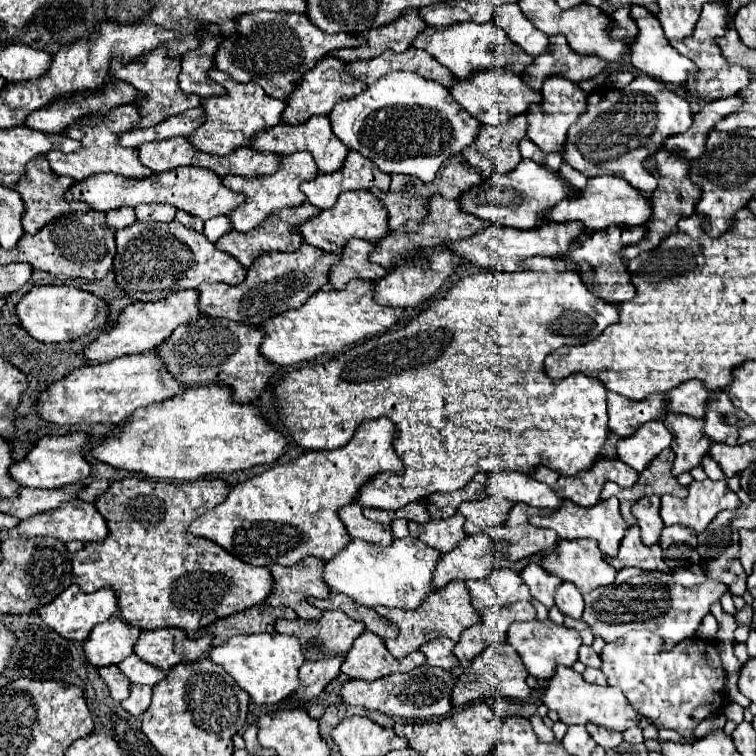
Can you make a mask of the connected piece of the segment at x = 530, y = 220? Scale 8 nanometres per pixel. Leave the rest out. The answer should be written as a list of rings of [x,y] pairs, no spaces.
[[[522,159],[514,167],[514,171],[496,173],[480,185],[474,185],[468,191],[464,191],[458,199],[458,205],[462,211],[478,219],[514,229],[530,229],[544,223],[542,211],[548,211],[550,207],[554,207],[554,203],[566,199],[570,191],[574,189],[566,181],[562,181],[556,175],[556,171],[550,171],[548,167],[538,167],[538,163],[532,163],[530,159]]]

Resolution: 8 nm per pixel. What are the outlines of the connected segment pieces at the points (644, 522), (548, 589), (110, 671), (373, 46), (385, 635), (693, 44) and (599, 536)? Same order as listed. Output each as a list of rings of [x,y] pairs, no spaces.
[[[646,495],[632,505],[632,515],[636,517],[636,521],[642,529],[642,543],[646,543],[646,545],[658,543],[660,533],[664,529],[664,523],[662,523],[658,511],[660,511],[658,495]]]
[[[530,563],[522,571],[524,583],[530,587],[530,593],[534,599],[544,603],[546,607],[554,605],[554,591],[560,587],[560,579],[544,571],[538,563]]]
[[[108,665],[108,667],[100,667],[98,669],[98,675],[102,677],[102,681],[106,683],[110,695],[114,701],[124,701],[126,695],[128,695],[128,689],[130,689],[130,681],[118,671],[116,665]]]
[[[406,11],[394,23],[388,23],[384,27],[378,27],[378,29],[372,29],[372,31],[364,33],[366,45],[356,47],[356,49],[328,51],[328,55],[350,63],[350,61],[358,61],[358,59],[378,57],[386,49],[392,49],[394,53],[404,53],[406,49],[412,47],[414,35],[418,35],[422,29],[426,29],[426,25],[422,23],[422,19],[418,19],[418,13],[416,11]]]
[[[334,595],[334,599],[308,599],[310,605],[318,607],[320,611],[328,611],[328,609],[338,609],[344,611],[348,617],[362,621],[366,625],[366,631],[382,637],[382,639],[394,639],[398,635],[398,627],[394,627],[394,623],[382,619],[372,607],[364,607],[360,603],[354,603],[352,599],[346,599],[346,595]]]
[[[706,3],[706,7],[702,7],[702,15],[694,27],[694,33],[682,41],[670,41],[670,45],[674,49],[678,49],[680,55],[694,59],[694,63],[698,67],[696,77],[680,89],[686,95],[690,95],[694,99],[702,99],[706,103],[714,101],[714,99],[726,99],[726,97],[738,95],[740,89],[746,87],[746,83],[750,79],[750,71],[746,71],[744,67],[730,67],[730,63],[726,63],[722,59],[722,51],[718,51],[718,47],[716,47],[716,37],[726,33],[726,29],[724,29],[726,15],[728,15],[728,3]]]
[[[610,497],[606,501],[598,501],[596,505],[592,507],[580,507],[576,503],[570,503],[570,501],[562,501],[562,505],[548,517],[540,517],[540,515],[534,515],[530,517],[530,523],[534,527],[546,527],[546,529],[554,529],[558,533],[560,539],[580,539],[580,537],[590,537],[590,539],[596,539],[598,541],[598,547],[604,555],[608,557],[614,557],[618,553],[618,547],[620,547],[620,541],[622,541],[622,535],[626,531],[626,523],[620,515],[620,503],[618,499]]]

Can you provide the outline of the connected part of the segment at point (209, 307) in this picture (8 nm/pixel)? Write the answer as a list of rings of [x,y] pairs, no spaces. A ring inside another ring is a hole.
[[[306,243],[294,253],[270,253],[260,255],[248,269],[242,285],[228,287],[226,283],[212,283],[198,287],[198,309],[208,317],[226,317],[230,321],[246,323],[246,325],[262,325],[286,309],[296,309],[306,303],[310,295],[318,289],[328,287],[330,267],[340,257],[336,253],[318,251]]]

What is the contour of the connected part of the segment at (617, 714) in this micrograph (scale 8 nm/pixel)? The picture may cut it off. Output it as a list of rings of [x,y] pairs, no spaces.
[[[558,667],[558,673],[548,681],[548,687],[542,695],[542,701],[548,709],[558,711],[560,721],[564,721],[566,725],[596,723],[596,725],[612,729],[612,731],[626,731],[626,729],[636,727],[636,725],[642,727],[644,723],[652,723],[648,717],[634,711],[634,707],[628,703],[622,689],[610,687],[610,685],[606,685],[606,687],[590,685],[572,667]]]

